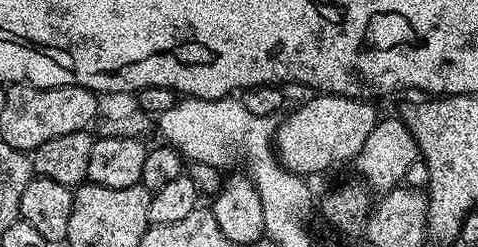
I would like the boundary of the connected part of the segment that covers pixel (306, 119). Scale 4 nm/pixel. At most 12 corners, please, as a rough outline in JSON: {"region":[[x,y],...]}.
{"region":[[312,95],[275,130],[304,178],[354,161],[377,122],[371,100]]}

